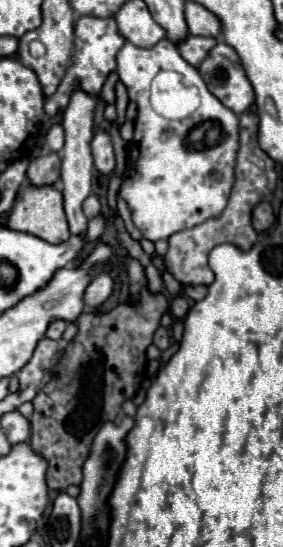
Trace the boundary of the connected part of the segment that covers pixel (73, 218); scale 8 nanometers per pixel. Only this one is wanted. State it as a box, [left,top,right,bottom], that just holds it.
[62,92,96,238]

